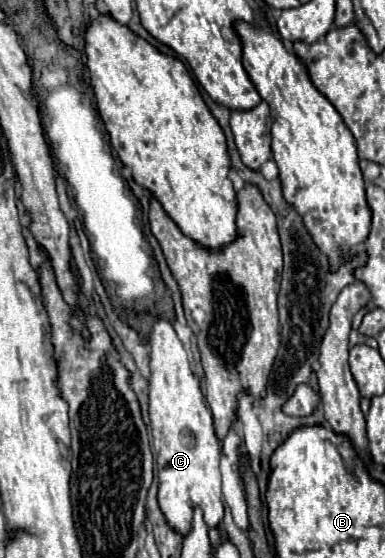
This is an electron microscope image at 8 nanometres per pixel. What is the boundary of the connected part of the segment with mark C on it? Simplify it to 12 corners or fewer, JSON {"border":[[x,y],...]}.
{"border":[[153,324],[149,418],[159,506],[223,520],[221,446],[175,328]]}

